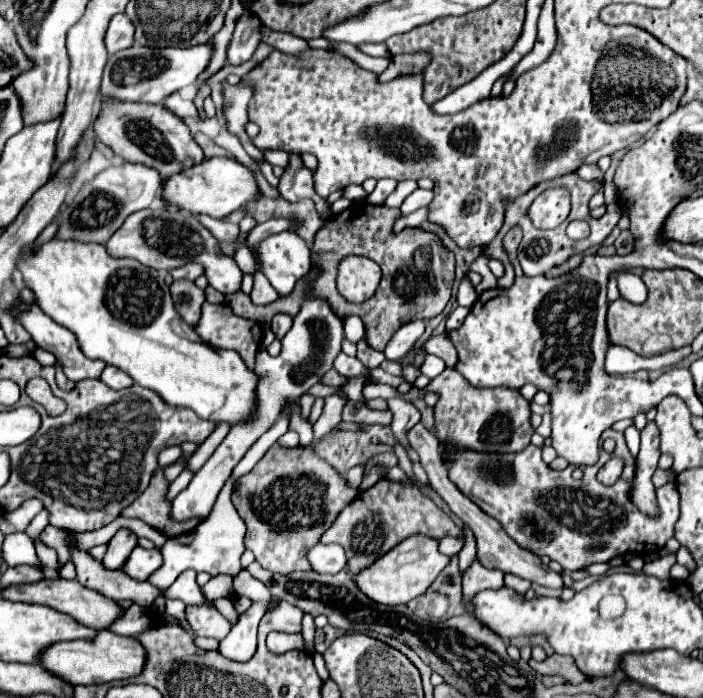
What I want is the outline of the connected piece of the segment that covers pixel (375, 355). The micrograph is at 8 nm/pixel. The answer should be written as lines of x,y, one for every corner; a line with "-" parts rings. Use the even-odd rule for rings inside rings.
364,337
362,341
358,341
358,359
364,363
364,367
374,369
374,367
378,367
378,365
384,361
384,353
372,349
372,347
366,343
366,337

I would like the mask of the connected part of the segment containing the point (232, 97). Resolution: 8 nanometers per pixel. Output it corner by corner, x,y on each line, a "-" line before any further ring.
224,81
222,85
224,85
224,117
228,121
228,131
240,137
248,155
256,161
256,159
262,157
262,153
250,143
248,135
244,133
244,125
248,123
246,107
248,107
248,101
252,97
252,89
244,87
242,83
230,85
228,81

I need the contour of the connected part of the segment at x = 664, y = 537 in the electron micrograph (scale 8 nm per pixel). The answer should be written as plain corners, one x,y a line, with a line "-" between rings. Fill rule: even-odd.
606,429
602,433
604,437
612,437
616,441
616,457
624,459
624,471
620,479
614,485
602,485
596,481
598,469
612,457
606,451
600,449
600,459
596,465
584,469
582,481
572,479
572,467
566,467
562,471
552,471
544,461
542,461
542,449
528,445
520,453
474,453
472,449
464,449
464,453
444,453
442,449
442,461
448,469
448,477
452,483
458,485
458,489
472,501
476,503
486,515
494,517
502,529
524,549
536,553
538,557
548,555
550,559
558,561
562,569
566,571
586,571
588,565
600,563
600,561
610,561
614,557
632,553
632,555
648,555
652,551
658,551
664,547
664,543
674,535
674,523
678,521
680,515
680,495
674,485
664,485
658,491
658,505
660,505
660,517
652,519
642,515
630,501
630,485
634,477
634,457
630,455
623,432
-
592,543
606,543
604,551
598,553
588,553
586,547

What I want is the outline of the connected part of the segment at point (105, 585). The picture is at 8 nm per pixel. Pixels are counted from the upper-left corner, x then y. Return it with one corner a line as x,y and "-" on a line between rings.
74,551
72,563
78,571
78,581
94,591
100,591
112,601
132,599
136,605
148,607
160,595
150,583
132,581
124,571
108,571
102,567
102,561
92,559
86,551

